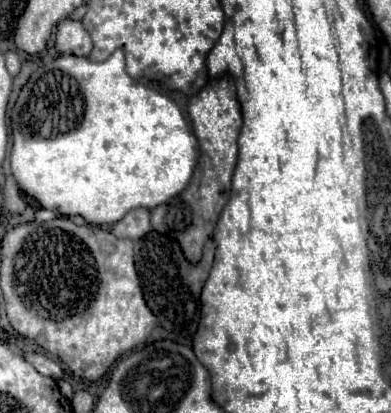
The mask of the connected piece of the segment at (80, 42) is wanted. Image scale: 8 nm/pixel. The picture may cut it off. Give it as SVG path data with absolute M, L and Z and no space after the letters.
M65 19L57 25L55 47L63 55L71 53L71 55L77 55L77 57L87 57L93 49L93 41L91 41L91 35L83 27L81 21Z

